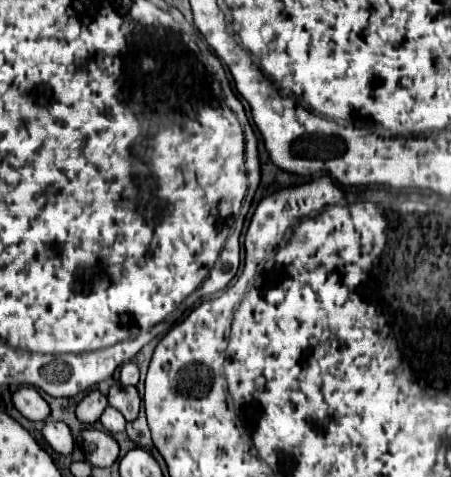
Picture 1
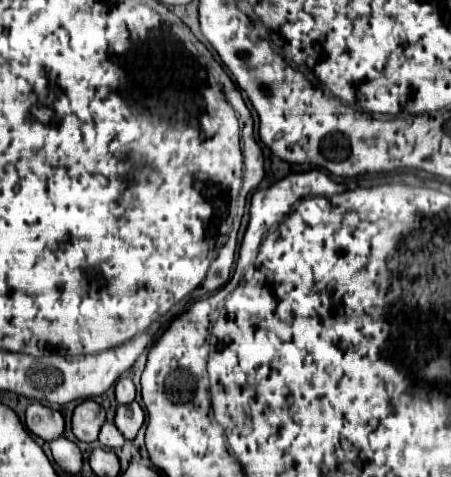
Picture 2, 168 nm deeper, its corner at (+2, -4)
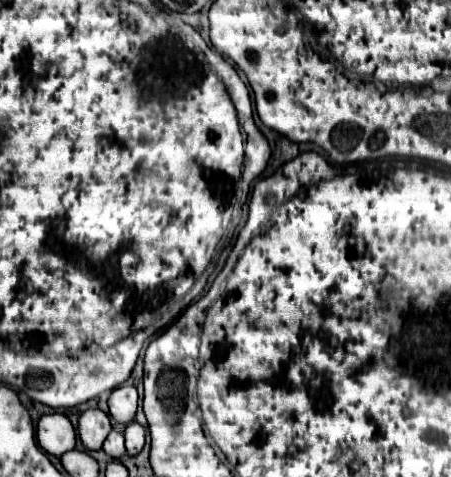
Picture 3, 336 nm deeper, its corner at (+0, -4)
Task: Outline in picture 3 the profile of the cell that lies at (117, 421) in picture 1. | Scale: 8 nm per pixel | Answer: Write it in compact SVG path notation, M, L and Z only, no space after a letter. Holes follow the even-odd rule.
M113 430L113 432L107 436L107 440L105 440L105 444L103 444L103 450L105 450L107 456L119 460L119 458L125 454L125 438L123 438L123 434Z

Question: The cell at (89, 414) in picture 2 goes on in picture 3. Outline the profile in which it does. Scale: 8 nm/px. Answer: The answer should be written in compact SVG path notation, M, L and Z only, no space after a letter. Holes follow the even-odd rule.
M85 410L79 420L79 438L87 450L101 450L107 434L111 432L109 416L101 410Z

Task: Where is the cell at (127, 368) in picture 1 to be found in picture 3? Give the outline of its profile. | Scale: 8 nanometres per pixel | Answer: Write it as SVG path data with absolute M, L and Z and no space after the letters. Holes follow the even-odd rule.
M123 384L109 396L109 416L119 424L133 422L137 406L137 388L133 384Z

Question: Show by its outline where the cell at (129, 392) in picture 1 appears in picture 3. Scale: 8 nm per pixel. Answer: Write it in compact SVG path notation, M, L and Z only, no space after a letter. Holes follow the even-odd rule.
M131 422L125 428L125 446L127 446L129 456L137 456L143 450L143 446L145 446L145 430L137 422Z

